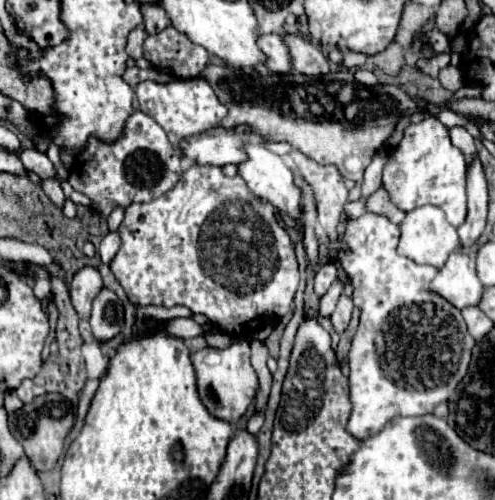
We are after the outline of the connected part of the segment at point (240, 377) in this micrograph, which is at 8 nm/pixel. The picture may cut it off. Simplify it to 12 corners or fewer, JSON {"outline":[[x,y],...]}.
{"outline":[[249,344],[191,356],[211,416],[239,422],[259,388]]}

